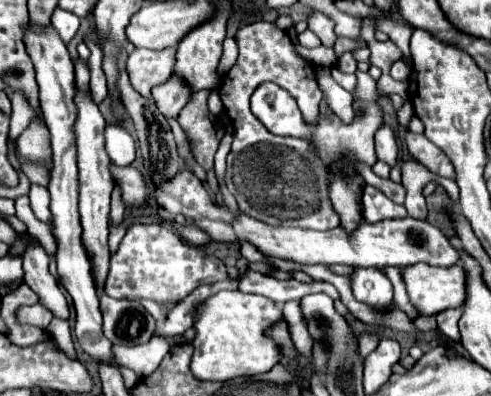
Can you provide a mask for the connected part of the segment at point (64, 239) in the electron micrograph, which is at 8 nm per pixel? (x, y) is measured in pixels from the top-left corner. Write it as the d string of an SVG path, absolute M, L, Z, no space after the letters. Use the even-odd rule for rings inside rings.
M54 27L46 29L30 29L26 31L26 49L32 57L34 69L36 69L36 81L40 87L40 107L44 113L44 121L50 129L50 139L52 139L52 155L54 155L54 169L52 177L48 183L48 191L52 195L50 211L54 213L54 235L58 239L58 253L56 253L56 263L58 263L58 273L60 273L60 283L66 287L74 301L76 309L76 337L78 343L86 353L90 353L96 361L110 361L112 359L112 343L104 337L102 333L102 315L98 309L98 295L96 295L96 283L90 271L90 261L86 251L82 251L82 227L78 219L78 167L76 167L76 151L74 151L74 63L68 55L66 45L54 31Z

